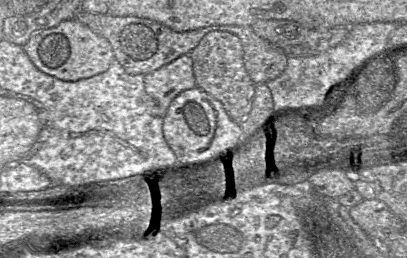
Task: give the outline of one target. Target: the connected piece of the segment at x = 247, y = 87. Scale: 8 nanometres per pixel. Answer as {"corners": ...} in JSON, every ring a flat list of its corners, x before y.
{"corners":[[211,31,201,39,190,56,196,87,217,99,229,117,241,124,251,109,257,84,245,69,240,39,230,32]]}

